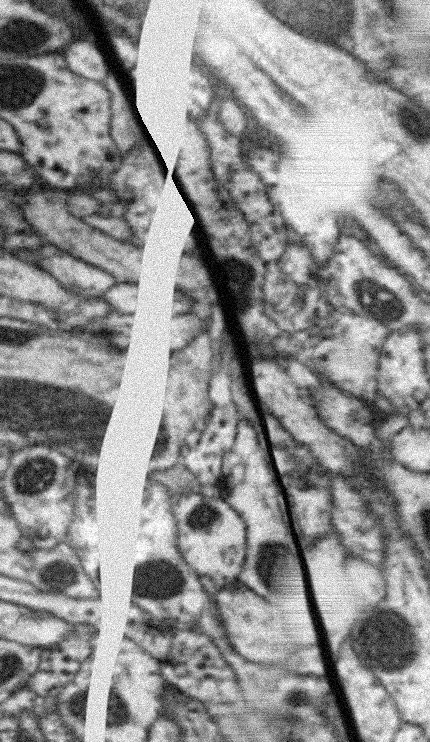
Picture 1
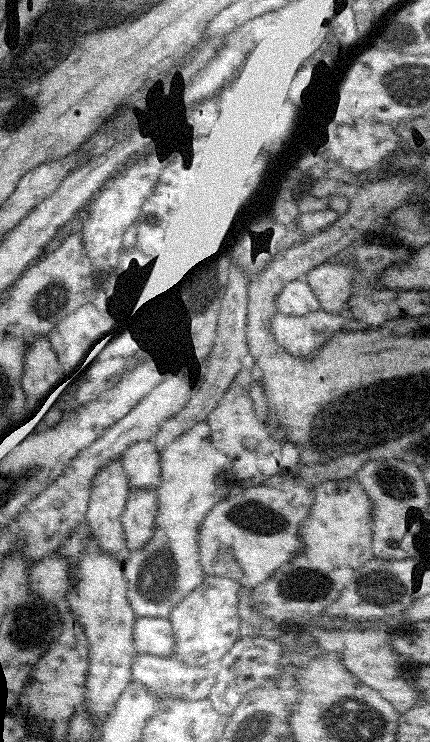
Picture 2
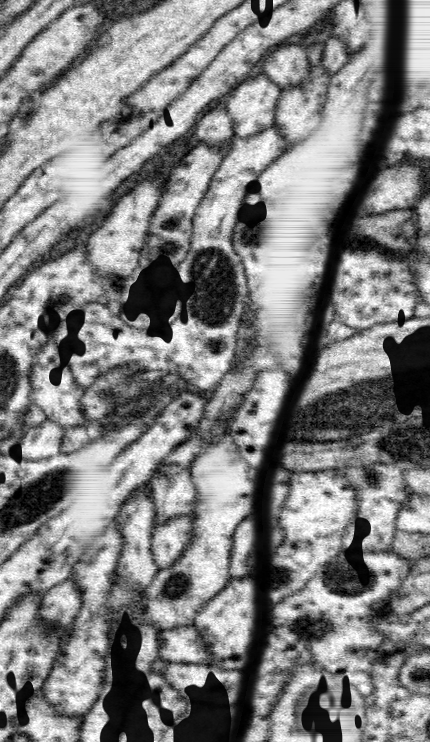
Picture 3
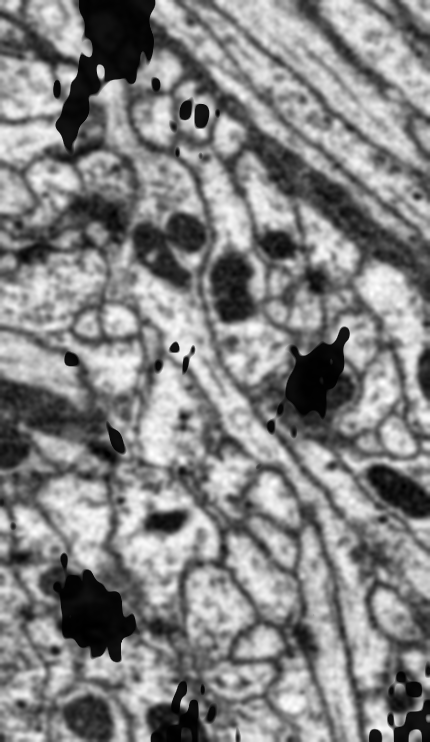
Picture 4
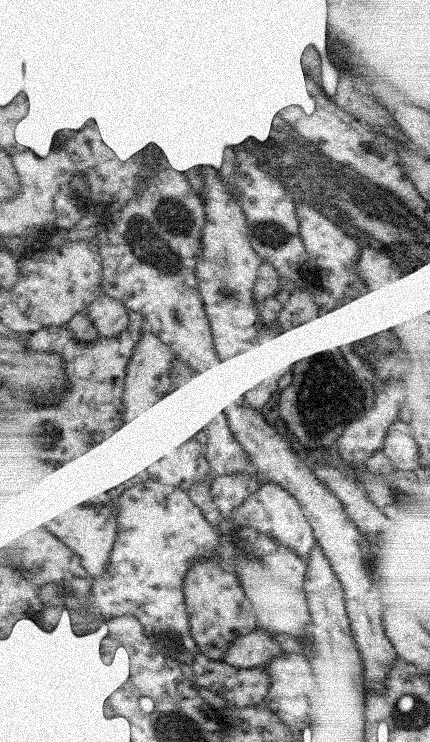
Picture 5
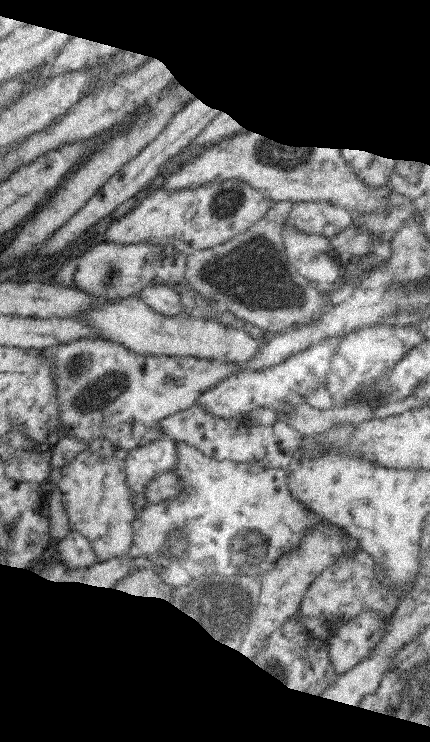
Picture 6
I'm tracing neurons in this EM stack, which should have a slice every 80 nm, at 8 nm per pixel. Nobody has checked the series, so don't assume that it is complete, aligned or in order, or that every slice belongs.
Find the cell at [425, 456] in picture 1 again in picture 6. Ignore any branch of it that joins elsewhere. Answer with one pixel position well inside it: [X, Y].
[318, 218]

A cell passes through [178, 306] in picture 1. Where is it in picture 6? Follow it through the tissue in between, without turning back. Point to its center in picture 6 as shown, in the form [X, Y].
[144, 461]

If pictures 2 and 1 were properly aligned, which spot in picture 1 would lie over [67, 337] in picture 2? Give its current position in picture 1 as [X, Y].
[368, 338]

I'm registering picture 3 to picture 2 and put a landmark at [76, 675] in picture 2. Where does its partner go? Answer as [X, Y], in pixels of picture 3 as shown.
[94, 683]

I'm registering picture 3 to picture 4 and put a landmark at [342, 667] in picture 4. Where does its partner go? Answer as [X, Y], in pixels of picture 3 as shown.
[106, 671]

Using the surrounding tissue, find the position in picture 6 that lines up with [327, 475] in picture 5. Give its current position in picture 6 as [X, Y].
[332, 295]

